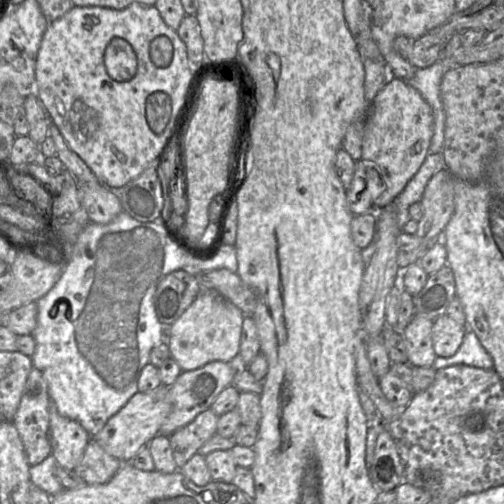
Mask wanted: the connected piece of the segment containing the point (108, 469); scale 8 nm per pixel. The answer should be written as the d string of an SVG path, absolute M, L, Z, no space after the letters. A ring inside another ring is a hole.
M91 438L75 473L88 485L105 484L123 466L123 462L109 455L94 438Z

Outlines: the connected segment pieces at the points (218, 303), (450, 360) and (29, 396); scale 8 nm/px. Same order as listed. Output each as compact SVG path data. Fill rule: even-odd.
M203 291L186 311L166 329L170 355L182 371L203 367L213 361L231 363L239 354L244 313L216 291Z
M468 329L455 354L450 357L437 356L434 360L433 368L439 370L456 364L464 364L482 369L492 369L493 359L481 345L475 333Z
M34 366L27 377L12 423L19 433L30 466L40 464L52 454L48 386L42 372Z

